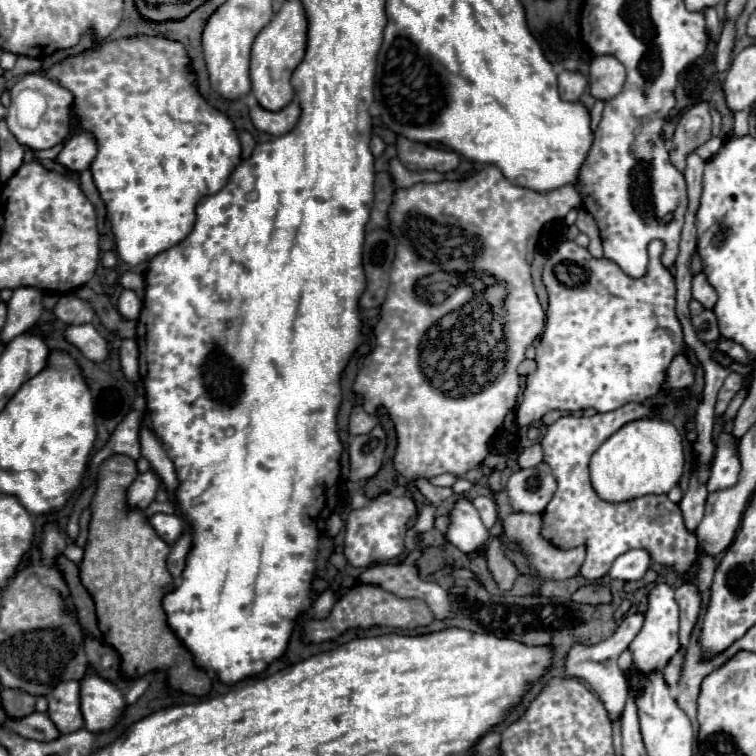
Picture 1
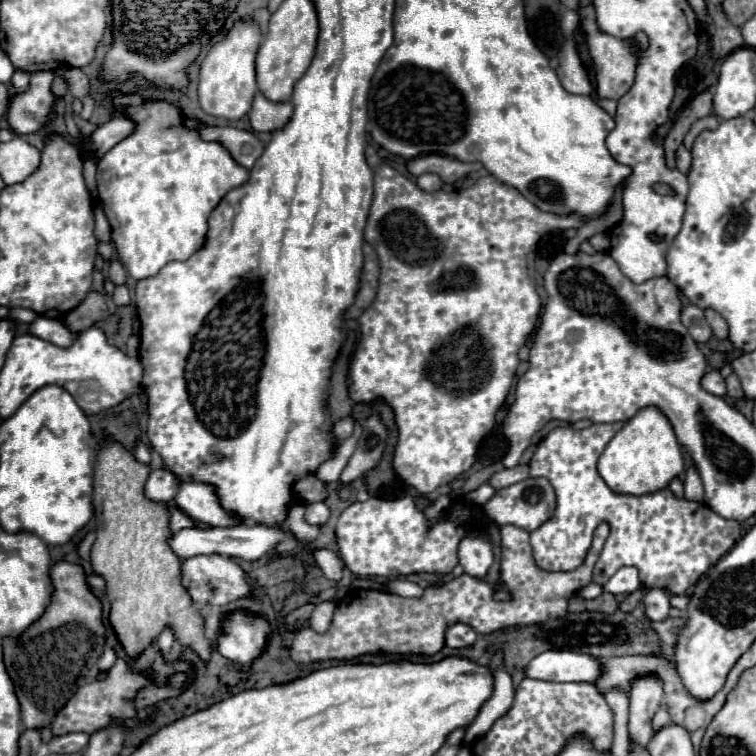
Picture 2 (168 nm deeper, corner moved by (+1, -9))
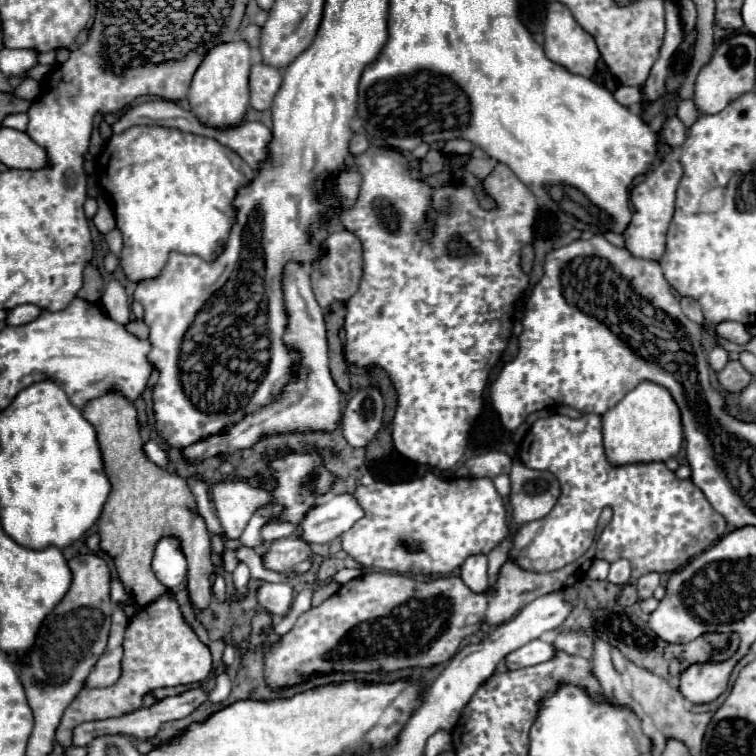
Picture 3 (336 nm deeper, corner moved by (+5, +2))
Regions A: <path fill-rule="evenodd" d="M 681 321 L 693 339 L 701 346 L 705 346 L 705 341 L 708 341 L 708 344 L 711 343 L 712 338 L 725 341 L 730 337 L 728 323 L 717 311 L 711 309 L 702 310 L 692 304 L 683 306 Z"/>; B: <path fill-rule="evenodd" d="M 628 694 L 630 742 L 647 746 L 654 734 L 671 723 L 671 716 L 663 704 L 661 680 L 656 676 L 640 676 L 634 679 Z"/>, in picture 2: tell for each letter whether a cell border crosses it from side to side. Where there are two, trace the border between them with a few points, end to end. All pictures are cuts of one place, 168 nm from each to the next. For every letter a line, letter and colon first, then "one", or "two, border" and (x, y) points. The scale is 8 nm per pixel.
A: two, border (704, 310), (704, 316), (713, 337)
B: two, border (662, 703), (650, 721), (654, 733)

